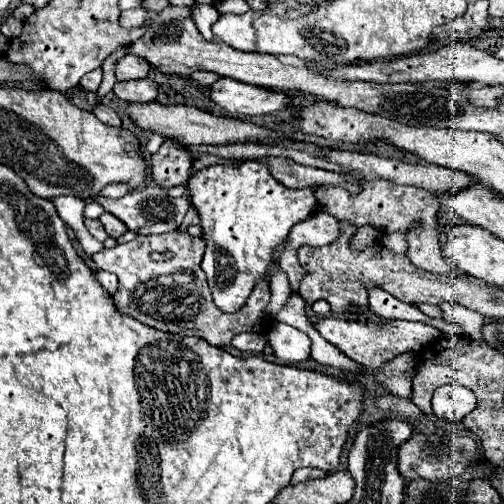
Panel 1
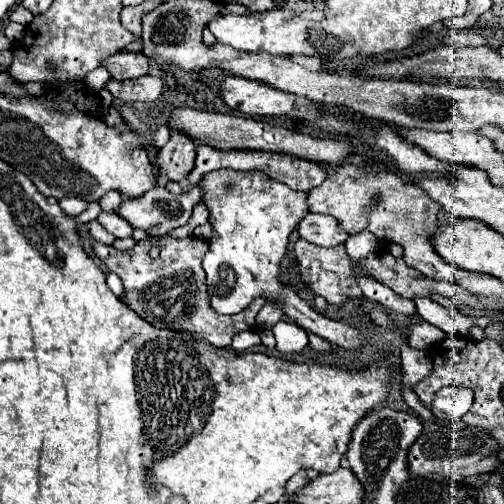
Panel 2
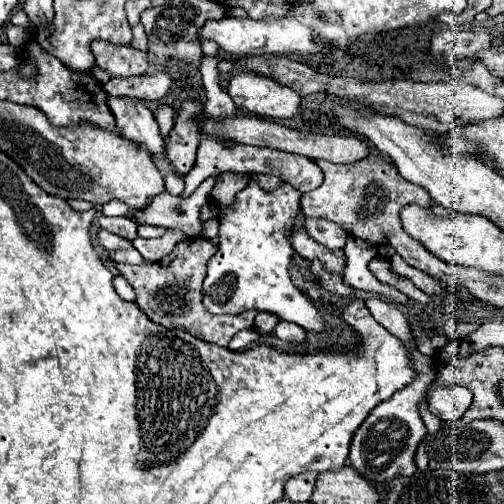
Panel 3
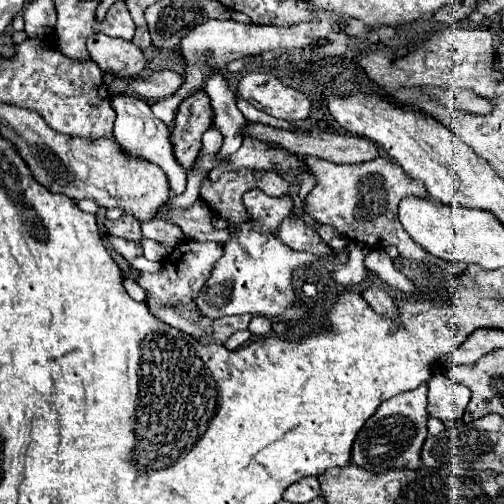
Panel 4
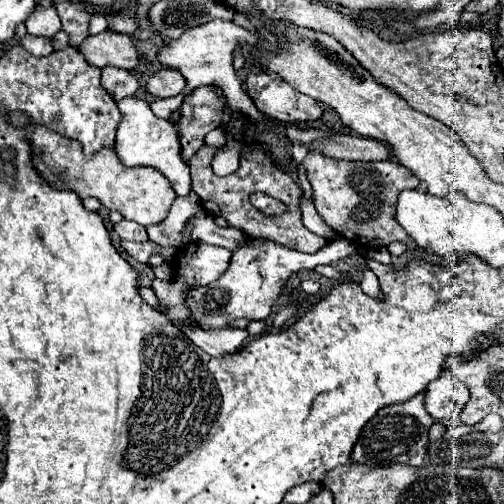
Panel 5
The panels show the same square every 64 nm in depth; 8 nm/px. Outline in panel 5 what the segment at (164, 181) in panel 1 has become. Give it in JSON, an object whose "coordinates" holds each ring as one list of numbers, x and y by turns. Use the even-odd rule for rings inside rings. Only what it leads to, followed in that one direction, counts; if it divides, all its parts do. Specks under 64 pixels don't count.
{"coordinates":[[200,86,184,98,178,110,178,136,182,148,180,154,184,162,188,162,204,146,204,136,220,126,222,110,224,102,216,96,212,86]]}

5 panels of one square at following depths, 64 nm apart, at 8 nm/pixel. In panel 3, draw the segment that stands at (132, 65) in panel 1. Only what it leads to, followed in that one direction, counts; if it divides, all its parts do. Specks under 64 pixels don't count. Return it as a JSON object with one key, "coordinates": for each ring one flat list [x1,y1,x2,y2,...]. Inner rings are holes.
{"coordinates":[[96,40,92,42,92,50,96,56,96,64,110,76,120,76,120,78,140,76,148,68,148,54,134,50,130,46,114,46]]}

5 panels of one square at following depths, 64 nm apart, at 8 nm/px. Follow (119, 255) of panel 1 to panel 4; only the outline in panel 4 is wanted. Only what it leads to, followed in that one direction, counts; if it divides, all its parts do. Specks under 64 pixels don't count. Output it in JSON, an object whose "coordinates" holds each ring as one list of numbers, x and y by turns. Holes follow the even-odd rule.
{"coordinates":[[184,240,164,260,164,266,160,272,136,272,138,274,136,284,142,286,146,292,146,306,150,310,150,314,154,314,158,320,162,320,164,324,168,324,180,332,186,332,194,338,210,336,218,344,224,344,234,332,244,330,246,324,251,321,252,315,234,315,226,316,222,320,210,320,210,318,204,318,200,314,198,306,194,304,200,288,208,280,208,272,212,270,212,264,216,264,216,260,220,256,222,256,222,246,216,242]]}

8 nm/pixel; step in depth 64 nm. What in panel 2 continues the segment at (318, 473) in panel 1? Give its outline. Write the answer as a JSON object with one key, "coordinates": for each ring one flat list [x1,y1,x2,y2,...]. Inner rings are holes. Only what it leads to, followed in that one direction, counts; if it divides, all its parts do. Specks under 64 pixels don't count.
{"coordinates":[[300,470,296,476,292,476,292,480,288,480,288,486,286,486,286,494,292,496,294,492,298,492,304,484,308,484,308,480,316,478,318,472,316,470]]}

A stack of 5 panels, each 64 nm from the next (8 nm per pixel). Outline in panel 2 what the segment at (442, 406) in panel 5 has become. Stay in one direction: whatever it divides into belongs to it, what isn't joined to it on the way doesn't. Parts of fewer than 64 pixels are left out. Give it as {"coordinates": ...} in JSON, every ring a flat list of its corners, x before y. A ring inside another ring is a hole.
{"coordinates":[[446,386,436,392,436,398,432,402,432,414,440,420,452,420,458,422,474,402,474,392,460,386]]}

